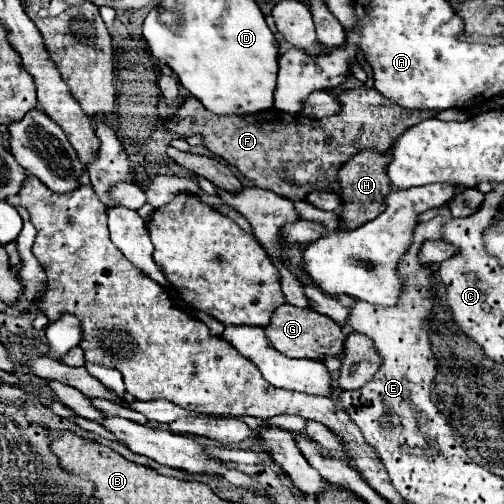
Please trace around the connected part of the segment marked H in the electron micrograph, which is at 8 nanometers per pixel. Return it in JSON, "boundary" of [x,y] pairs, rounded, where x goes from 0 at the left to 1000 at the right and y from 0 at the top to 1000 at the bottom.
{"boundary":[[[718,298],[710,302],[702,313],[694,313],[675,345],[671,345],[671,361],[675,361],[675,389],[683,397],[679,405],[679,456],[698,456],[706,448],[718,448],[734,437],[742,437],[754,421],[762,421],[762,393],[770,389],[770,381],[778,377],[778,361],[766,345],[766,333],[774,325],[774,306],[754,306],[746,298]]]}

